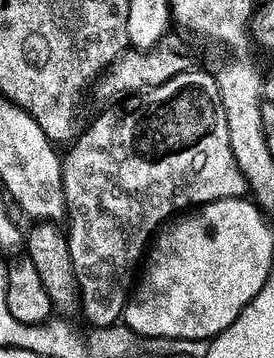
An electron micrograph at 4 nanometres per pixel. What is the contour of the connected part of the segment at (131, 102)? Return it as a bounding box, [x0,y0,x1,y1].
[62,70,249,329]

